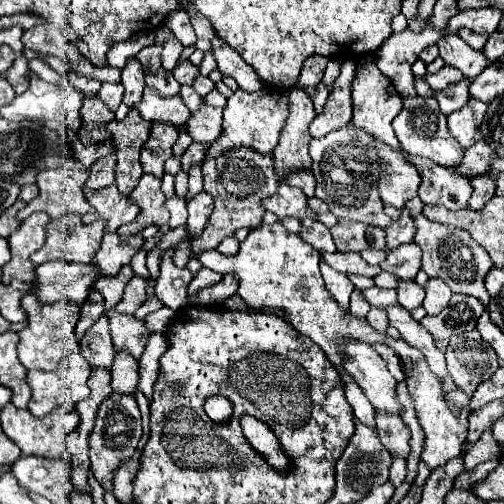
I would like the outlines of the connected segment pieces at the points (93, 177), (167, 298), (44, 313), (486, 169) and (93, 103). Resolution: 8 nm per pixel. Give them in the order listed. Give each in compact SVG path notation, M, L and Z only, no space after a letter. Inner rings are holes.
M110 153L94 163L90 169L90 177L86 181L86 187L90 189L104 189L114 183L114 167L116 167L116 155Z
M172 251L162 257L160 277L156 281L156 297L170 309L178 311L188 305L188 285L192 281L188 269L180 269L172 263Z
M28 293L21 300L21 307L25 308L26 315L28 315L28 325L18 333L20 335L18 359L28 371L30 369L54 371L62 357L76 353L80 349L78 341L74 337L74 327L76 327L76 321L80 319L80 307L78 305L70 305L68 301L44 305L44 303L38 303L34 294ZM48 311L60 311L60 315L56 315L56 313L50 315Z
M478 141L470 149L464 151L464 161L462 165L456 167L458 173L466 177L476 177L476 175L490 175L492 173L492 161L494 161L494 151L484 143Z
M98 97L84 99L80 113L82 113L82 127L78 131L80 141L82 143L104 143L108 139L106 125L114 119L114 113L106 109L106 105L98 101Z

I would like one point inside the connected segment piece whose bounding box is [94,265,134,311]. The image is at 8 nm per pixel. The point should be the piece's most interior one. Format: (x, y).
(112, 288)

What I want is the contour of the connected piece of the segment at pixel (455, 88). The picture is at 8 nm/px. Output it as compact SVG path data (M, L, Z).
M462 79L462 81L446 87L444 91L436 93L436 101L440 103L440 109L444 115L462 109L470 101L470 93L468 93L470 83L472 83L470 79Z

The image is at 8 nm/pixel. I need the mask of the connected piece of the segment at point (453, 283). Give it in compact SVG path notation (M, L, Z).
M418 215L414 219L414 223L416 223L414 243L422 249L422 269L426 271L426 275L428 277L440 277L440 279L444 279L454 293L472 295L478 301L482 301L482 305L486 307L488 301L490 301L490 295L486 293L484 277L494 267L490 255L486 253L486 249L480 247L470 237L470 233L464 231L464 229L460 229L460 227L432 223L424 215Z

